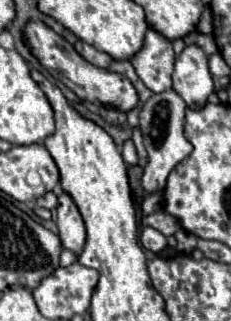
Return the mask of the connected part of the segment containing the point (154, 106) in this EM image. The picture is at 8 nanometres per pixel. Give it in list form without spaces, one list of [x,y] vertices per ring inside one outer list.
[[[168,89],[164,93],[152,95],[140,113],[140,129],[142,129],[144,145],[148,151],[148,165],[142,175],[142,189],[146,195],[160,193],[166,185],[170,171],[192,151],[192,145],[186,141],[186,137],[182,133],[184,111],[186,111],[184,99],[174,89]]]

